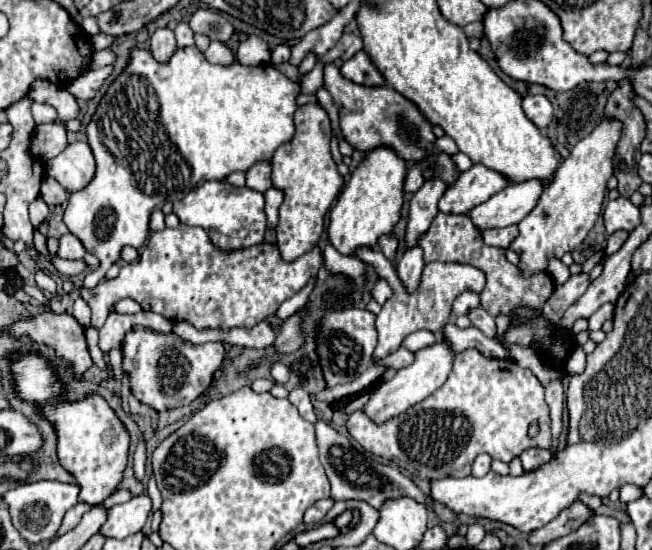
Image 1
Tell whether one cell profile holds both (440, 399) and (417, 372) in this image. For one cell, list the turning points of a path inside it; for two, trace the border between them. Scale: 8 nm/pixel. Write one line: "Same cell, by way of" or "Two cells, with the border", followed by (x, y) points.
Two cells, with the border (360, 411), (378, 425), (404, 414), (404, 411), (409, 410), (415, 404), (428, 398), (447, 381), (456, 355)

